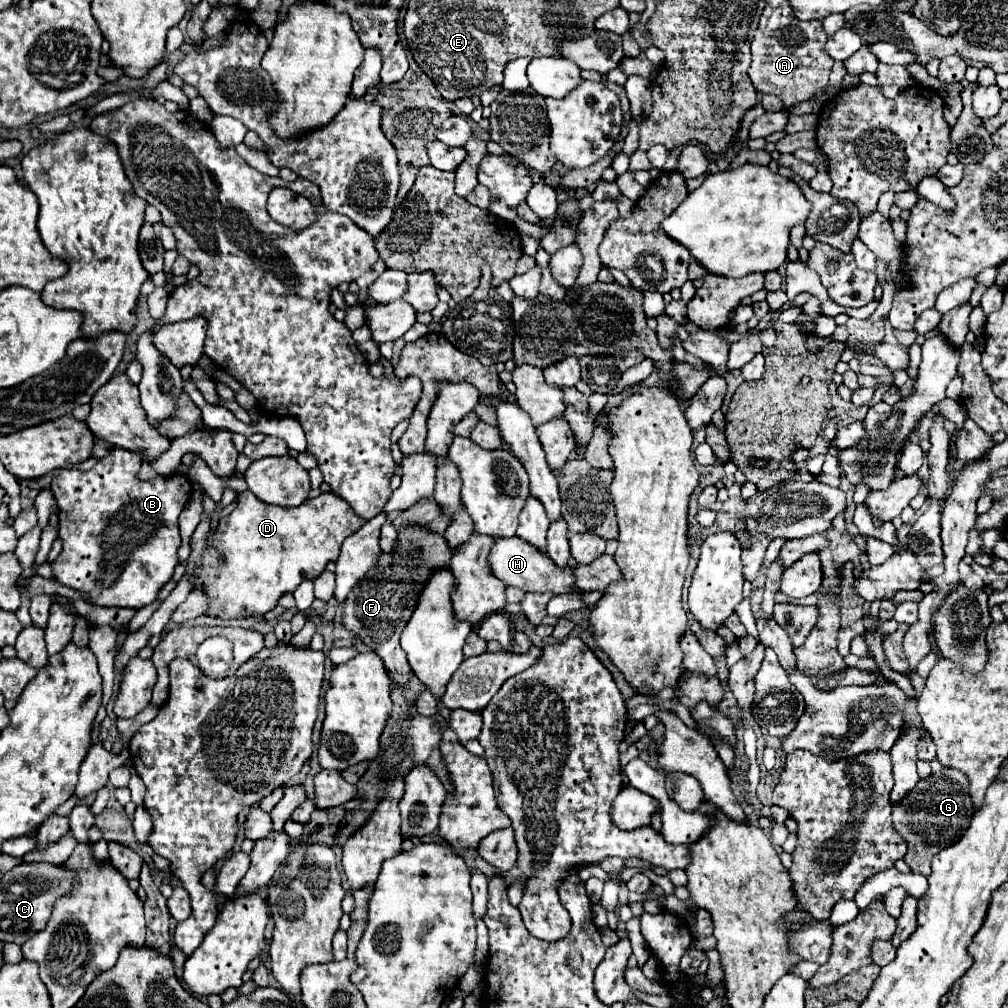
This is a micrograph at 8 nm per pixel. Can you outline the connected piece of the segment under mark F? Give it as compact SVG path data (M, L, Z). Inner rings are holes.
M410 527L398 531L400 541L400 553L386 555L382 553L378 565L368 571L366 579L358 583L352 593L348 593L348 599L344 601L344 625L362 641L376 651L392 679L404 687L408 683L410 665L406 661L406 653L400 647L400 633L404 625L408 623L414 605L418 603L418 591L424 587L426 577L436 567L448 567L452 553L448 551L448 543L442 535L428 533L420 527ZM422 549L422 553L414 553Z

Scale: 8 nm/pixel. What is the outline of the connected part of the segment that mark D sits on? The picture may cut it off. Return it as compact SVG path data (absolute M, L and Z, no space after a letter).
M250 489L240 491L234 511L218 521L214 533L210 531L208 551L202 555L202 565L196 573L196 587L202 587L210 597L208 615L222 619L264 615L276 607L280 595L292 593L304 579L316 579L330 561L336 561L342 541L356 533L362 525L364 519L356 517L352 507L332 493L320 493L298 507L276 507L260 501Z

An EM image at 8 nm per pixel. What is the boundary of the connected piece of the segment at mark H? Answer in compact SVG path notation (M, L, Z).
M510 537L510 539L498 539L496 545L492 547L492 553L488 557L490 561L490 567L492 567L492 573L502 579L506 585L512 585L512 587L518 587L526 593L552 593L552 595L558 595L558 593L572 593L576 589L576 579L574 579L574 567L570 565L568 569L560 569L560 565L552 565L552 559L520 541L520 537Z

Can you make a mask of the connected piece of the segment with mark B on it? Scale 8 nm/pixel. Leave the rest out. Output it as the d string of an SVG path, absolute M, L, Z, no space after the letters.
M112 449L112 453L98 461L90 471L60 469L52 479L52 493L60 507L60 533L62 551L52 563L54 577L84 595L96 605L106 607L132 607L140 609L150 605L160 589L172 579L174 567L180 563L178 547L182 543L178 531L178 515L190 499L192 485L184 473L170 477L156 475L148 481L138 477L142 459L126 449Z

